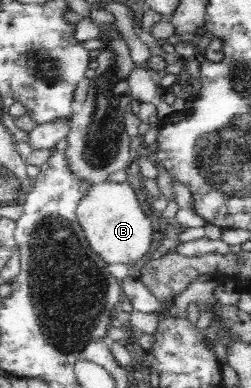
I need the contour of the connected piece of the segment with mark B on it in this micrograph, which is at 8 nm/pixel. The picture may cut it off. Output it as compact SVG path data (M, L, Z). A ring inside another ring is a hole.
M107 180L106 183L91 186L90 193L77 207L76 216L94 253L107 264L133 265L148 251L153 237L152 223L144 213L145 208L141 196L134 192L128 181L113 183Z

